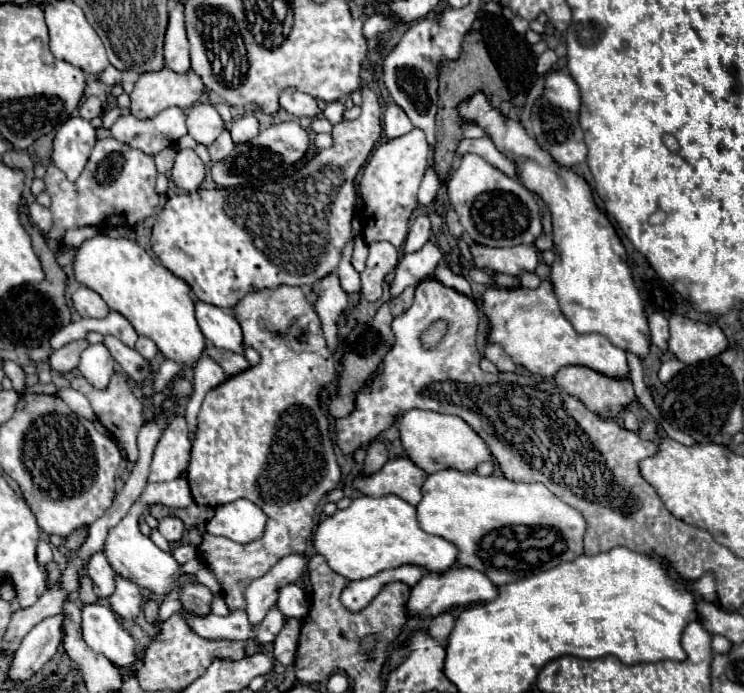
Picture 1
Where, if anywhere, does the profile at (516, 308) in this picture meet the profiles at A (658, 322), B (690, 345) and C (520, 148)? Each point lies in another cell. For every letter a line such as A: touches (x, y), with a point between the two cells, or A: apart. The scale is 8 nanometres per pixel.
A: apart
B: apart
C: touches (573, 326)

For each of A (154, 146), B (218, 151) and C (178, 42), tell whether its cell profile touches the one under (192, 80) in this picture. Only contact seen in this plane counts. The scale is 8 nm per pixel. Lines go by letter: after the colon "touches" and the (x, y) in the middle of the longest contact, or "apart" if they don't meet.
A: touches (157, 113)
B: apart
C: touches (175, 71)

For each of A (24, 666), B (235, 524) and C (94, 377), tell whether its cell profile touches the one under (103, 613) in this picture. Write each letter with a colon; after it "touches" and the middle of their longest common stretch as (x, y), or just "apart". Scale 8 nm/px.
A: apart
B: apart
C: apart

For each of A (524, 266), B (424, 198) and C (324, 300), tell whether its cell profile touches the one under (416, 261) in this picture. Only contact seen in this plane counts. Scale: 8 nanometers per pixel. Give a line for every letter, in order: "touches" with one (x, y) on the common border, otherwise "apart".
A: apart
B: apart
C: apart

